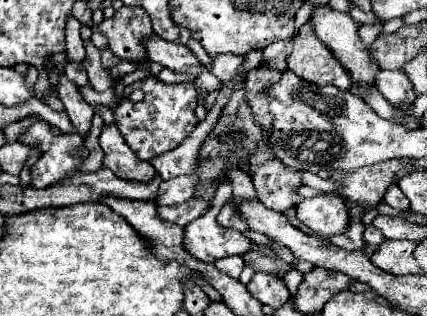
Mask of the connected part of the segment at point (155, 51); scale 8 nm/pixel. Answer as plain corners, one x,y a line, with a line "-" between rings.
157,35
147,37
145,41
141,41
141,45
145,47
149,61
157,61
163,67
169,67
173,71
179,71
179,73
201,73
205,69
197,61
197,57
189,51
189,47
185,47
185,45
165,41
165,39
157,37

